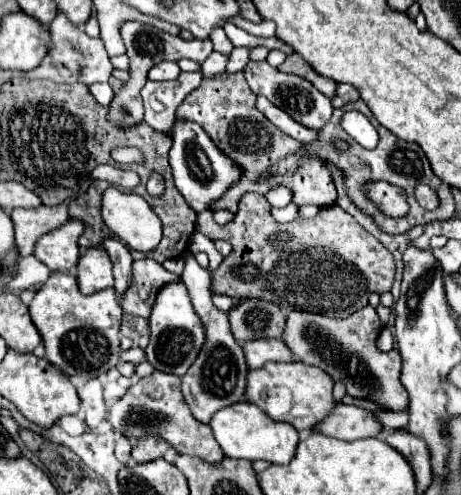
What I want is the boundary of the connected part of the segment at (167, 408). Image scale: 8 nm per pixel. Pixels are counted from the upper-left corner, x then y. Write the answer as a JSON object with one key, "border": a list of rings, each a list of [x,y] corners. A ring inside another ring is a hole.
{"border":[[[154,371],[150,377],[140,379],[134,387],[126,391],[126,395],[120,401],[116,401],[110,407],[108,421],[114,427],[114,431],[124,433],[130,441],[140,439],[146,433],[156,433],[164,437],[178,453],[194,455],[208,463],[218,463],[224,459],[210,427],[204,423],[196,423],[196,419],[190,415],[180,391],[180,377],[176,375]]]}

